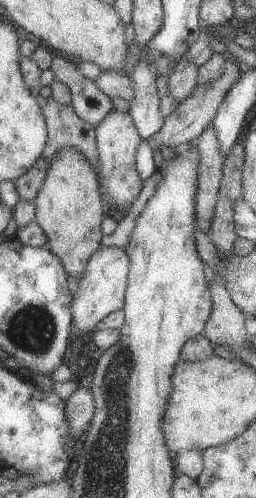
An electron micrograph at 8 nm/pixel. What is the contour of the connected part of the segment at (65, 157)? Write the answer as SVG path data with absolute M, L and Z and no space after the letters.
M62 147L50 161L46 179L35 199L37 224L48 238L48 249L61 259L64 271L78 282L86 273L87 261L102 246L102 221L106 216L96 171L88 159L72 149Z

